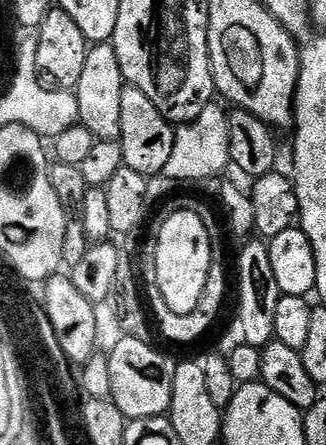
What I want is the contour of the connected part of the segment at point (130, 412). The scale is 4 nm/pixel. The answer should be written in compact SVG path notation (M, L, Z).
M122 335L121 341L108 353L111 370L111 401L125 415L126 421L166 415L171 406L177 364L169 361L159 349L147 341Z

